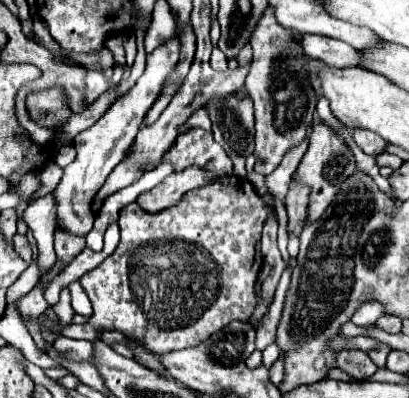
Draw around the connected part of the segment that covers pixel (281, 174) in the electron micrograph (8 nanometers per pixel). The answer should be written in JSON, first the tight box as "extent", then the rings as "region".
{"extent":[264,140,308,202],"region":[[[304,140],[302,144],[298,144],[296,148],[292,148],[292,150],[284,156],[282,164],[280,164],[272,174],[268,174],[266,180],[264,180],[268,192],[274,194],[280,202],[286,200],[292,174],[296,172],[298,164],[300,164],[300,160],[302,160],[302,156],[304,156],[304,152],[306,152],[306,148],[308,148],[308,140]]]}

